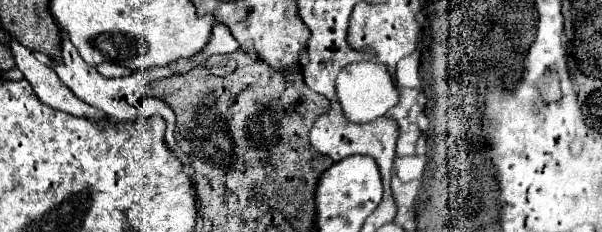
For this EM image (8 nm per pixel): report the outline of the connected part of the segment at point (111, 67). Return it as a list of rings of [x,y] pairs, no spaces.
[[[102,64],[102,66],[98,66],[98,72],[106,78],[122,78],[122,76],[130,74],[130,70],[126,66],[118,66],[118,64]]]

